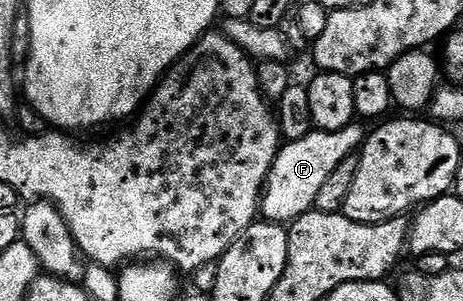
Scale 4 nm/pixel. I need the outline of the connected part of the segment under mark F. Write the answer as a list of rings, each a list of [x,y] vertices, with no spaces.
[[[353,124],[346,129],[341,129],[335,133],[324,133],[313,131],[307,137],[302,137],[299,141],[294,141],[291,145],[283,144],[278,150],[278,157],[274,160],[274,166],[270,168],[270,179],[268,188],[264,193],[264,213],[271,222],[290,223],[304,214],[311,212],[318,205],[318,196],[324,191],[328,179],[363,144],[364,136],[358,130],[359,126]]]

